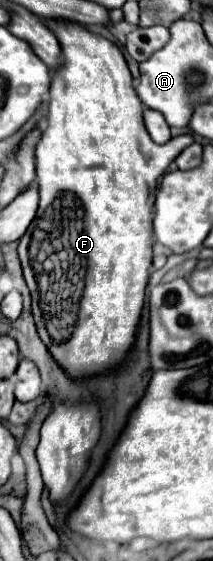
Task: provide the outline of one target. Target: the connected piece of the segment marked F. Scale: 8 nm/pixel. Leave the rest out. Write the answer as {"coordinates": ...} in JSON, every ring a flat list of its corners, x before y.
{"coordinates":[[59,21,55,27,51,25,51,29,57,35,61,49,63,49,63,67,51,73,53,81,51,81,51,91,49,91,51,93,49,117,47,117,49,125,37,143,37,179,39,179,37,185,39,185,41,201,39,201,39,209,37,209,33,223,29,225,27,233,19,241,17,253,19,253,21,267,23,267,23,277,27,281,29,291,31,291,31,309,33,309,33,319,35,319,39,339,45,343,45,347,49,347,51,355,57,359,57,363,61,363,63,371,71,379,77,381,77,379,85,379,85,377,93,377,93,375,103,375,107,371,117,371,119,367,125,365,125,361,133,349,133,343,135,343,135,337,139,331,139,323,141,323,141,311,143,311,143,303,145,303,145,287,149,283,149,269,151,269,151,257,153,257,153,205,155,205,157,181,163,177,169,163,185,147,189,147,193,143,193,137,179,135,179,137,169,139,164,145,153,143,144,125,141,99,137,97,137,93,133,89,131,73,129,73,129,67,127,67,119,47,103,37,89,33,87,29,83,29,77,23]]}

